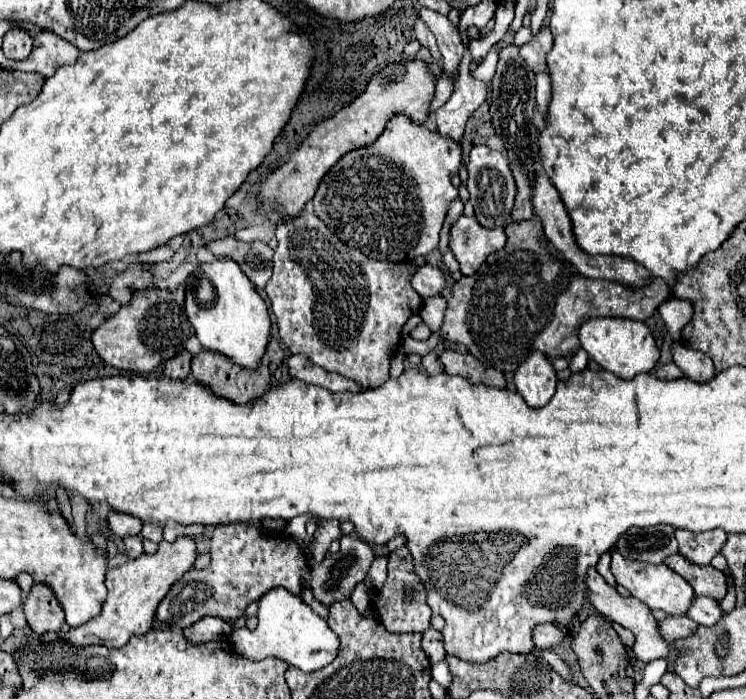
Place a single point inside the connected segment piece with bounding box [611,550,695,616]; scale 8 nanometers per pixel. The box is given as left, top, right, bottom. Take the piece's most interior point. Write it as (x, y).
(656, 585)

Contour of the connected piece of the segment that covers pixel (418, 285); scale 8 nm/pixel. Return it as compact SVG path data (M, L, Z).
M425 264L417 270L417 274L413 276L411 280L413 288L423 296L423 298L429 298L429 296L437 296L443 292L443 288L447 286L445 282L445 272L439 268L439 266L431 266L431 264Z

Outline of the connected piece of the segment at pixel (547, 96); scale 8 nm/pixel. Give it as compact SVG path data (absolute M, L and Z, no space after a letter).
M537 74L535 76L537 80L537 110L541 114L541 118L547 118L547 106L551 102L551 80L547 74Z

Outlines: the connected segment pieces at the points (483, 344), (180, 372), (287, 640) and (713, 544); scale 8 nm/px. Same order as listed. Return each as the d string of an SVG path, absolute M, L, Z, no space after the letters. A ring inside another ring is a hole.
M533 216L523 222L507 224L505 234L507 234L507 244L503 250L489 254L485 264L481 264L481 268L477 270L477 274L463 276L459 282L455 282L453 296L447 302L445 322L439 332L449 342L465 344L475 358L479 358L487 366L495 366L501 372L513 372L525 360L525 350L531 352L531 348L541 350L549 360L553 360L555 356L571 358L579 348L577 332L583 320L599 318L599 316L647 320L655 312L655 308L671 296L667 282L659 278L653 278L643 288L639 286L633 288L619 284L615 280L599 280L599 278L587 278L583 274L573 274L567 262L551 254L539 216Z
M183 350L179 354L175 354L167 366L165 366L165 376L169 378L181 378L181 380L187 380L189 378L189 362L191 362L191 352Z
M273 588L265 592L257 604L259 604L257 628L253 632L243 628L231 634L231 644L235 652L253 662L277 656L303 672L315 672L333 662L333 658L337 656L339 638L327 626L327 620L323 620L307 602L303 602L301 596L291 594L285 588Z
M721 528L707 530L707 532L689 532L689 530L675 530L675 538L679 542L679 552L691 560L693 564L706 566L710 563L712 554L718 553L727 540L727 534Z

